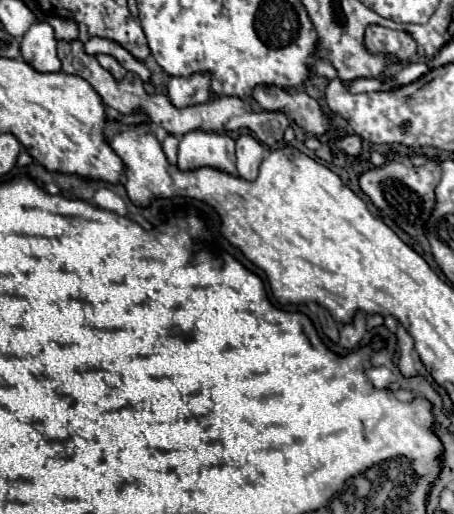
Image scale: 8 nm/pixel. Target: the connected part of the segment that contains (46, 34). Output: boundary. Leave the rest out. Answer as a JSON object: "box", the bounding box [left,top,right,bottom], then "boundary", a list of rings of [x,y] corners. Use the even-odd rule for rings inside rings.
{"box":[21,23,61,73],"boundary":[[[35,23],[23,35],[21,41],[21,55],[23,59],[41,73],[61,71],[61,61],[55,51],[55,33],[49,23]]]}

